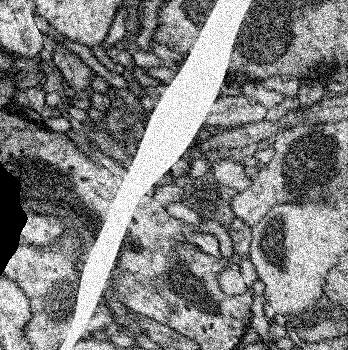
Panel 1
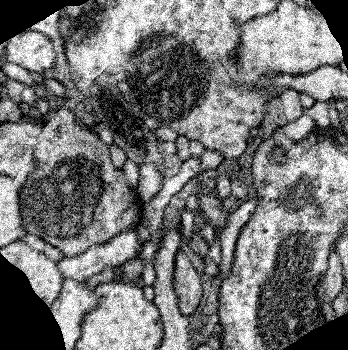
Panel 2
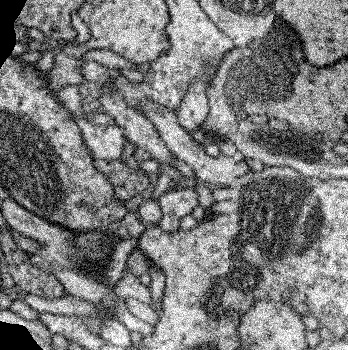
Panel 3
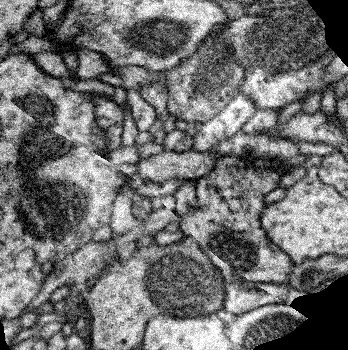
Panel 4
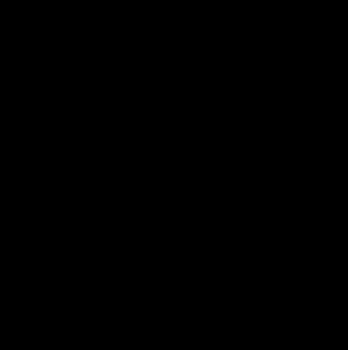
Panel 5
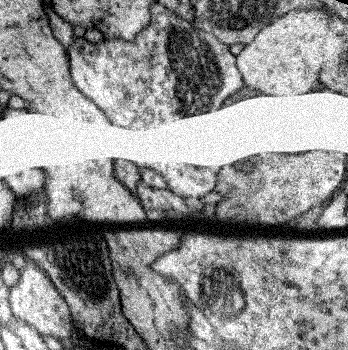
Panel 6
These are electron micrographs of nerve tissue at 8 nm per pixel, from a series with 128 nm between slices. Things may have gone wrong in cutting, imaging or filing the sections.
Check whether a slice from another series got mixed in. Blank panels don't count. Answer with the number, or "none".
none

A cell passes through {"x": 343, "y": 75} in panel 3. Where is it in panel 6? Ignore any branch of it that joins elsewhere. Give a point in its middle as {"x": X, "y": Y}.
{"x": 259, "y": 189}

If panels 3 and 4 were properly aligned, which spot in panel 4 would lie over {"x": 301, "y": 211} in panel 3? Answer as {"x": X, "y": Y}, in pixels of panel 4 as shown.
{"x": 48, "y": 228}

